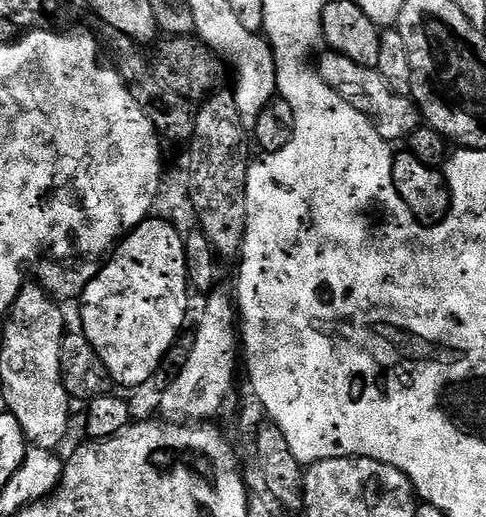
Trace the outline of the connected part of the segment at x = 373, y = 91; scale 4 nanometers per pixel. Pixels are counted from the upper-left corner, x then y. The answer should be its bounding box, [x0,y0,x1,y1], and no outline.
[317,50,421,141]

